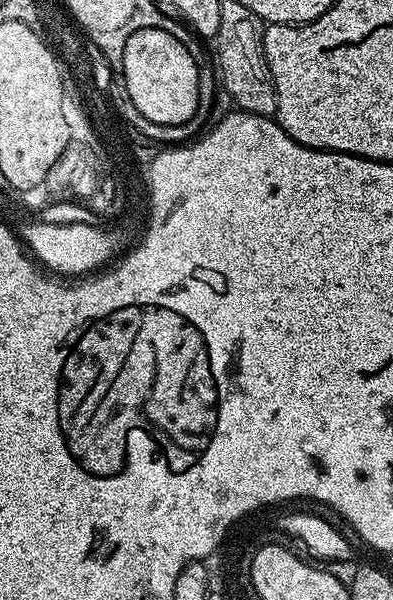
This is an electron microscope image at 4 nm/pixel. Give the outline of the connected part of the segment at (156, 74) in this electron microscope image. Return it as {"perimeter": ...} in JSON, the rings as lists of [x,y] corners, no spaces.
{"perimeter":[[[142,31],[142,35],[134,35],[130,39],[130,47],[126,47],[126,79],[130,79],[128,95],[143,118],[156,125],[180,125],[188,121],[198,108],[198,87],[194,83],[194,63],[190,63],[190,55],[170,39],[170,35],[162,35],[162,31]]]}

